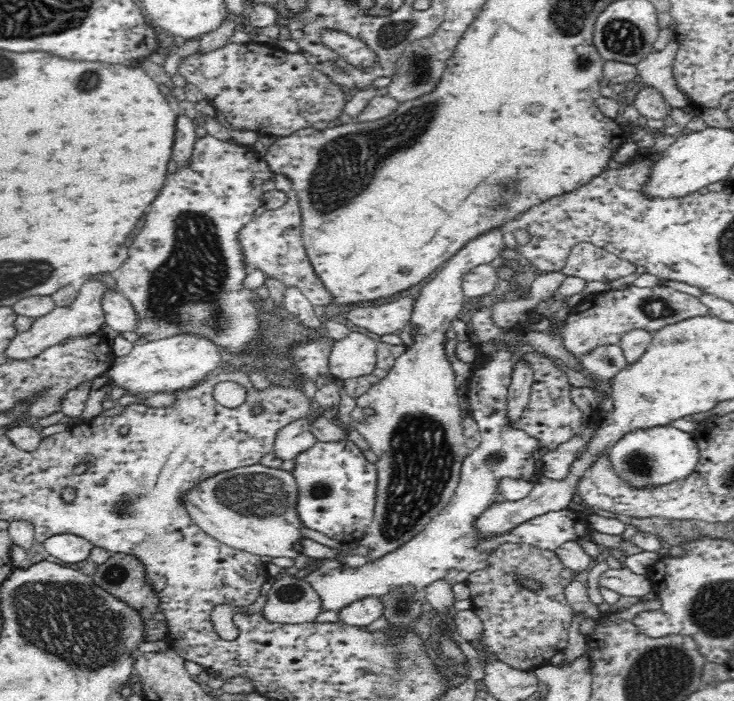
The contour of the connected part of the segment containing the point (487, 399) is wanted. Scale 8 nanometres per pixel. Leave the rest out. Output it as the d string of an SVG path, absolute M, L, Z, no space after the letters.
M508 262L498 268L496 288L484 295L482 300L485 301L480 302L480 308L472 314L467 323L474 347L494 343L496 348L490 354L483 354L466 382L471 417L478 423L481 443L473 451L468 451L468 456L461 466L461 476L454 496L421 533L382 560L367 562L358 570L343 565L338 560L324 560L320 567L310 572L304 580L318 593L321 612L338 613L358 600L380 597L386 594L390 587L413 585L416 588L425 588L436 580L446 579L451 568L472 573L484 568L488 555L504 543L526 543L542 550L555 551L565 542L579 542L588 537L588 515L569 509L530 518L514 526L512 530L494 536L485 536L475 528L476 519L490 508L490 505L500 501L497 500L497 490L502 478L510 477L533 483L543 476L541 459L532 458L532 452L540 448L539 440L518 429L516 422L511 422L507 413L507 396L514 364L512 356L520 348L522 334L527 330L526 325L519 327L519 324L515 324L518 329L515 326L498 328L492 320L492 304L498 302L496 300L506 300L506 294L510 292L518 294L522 290L522 285L518 285L518 279L516 280L517 271L520 271L518 266Z

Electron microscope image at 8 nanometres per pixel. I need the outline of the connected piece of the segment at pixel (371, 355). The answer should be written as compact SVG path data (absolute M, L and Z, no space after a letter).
M350 330L344 338L332 342L329 373L342 380L371 374L376 366L376 354L376 341Z

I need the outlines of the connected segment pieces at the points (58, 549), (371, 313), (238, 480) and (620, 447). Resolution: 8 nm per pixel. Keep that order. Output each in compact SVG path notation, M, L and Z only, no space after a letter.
M54 534L42 543L48 554L68 563L79 563L89 558L93 544L76 534Z
M404 296L380 306L356 304L345 315L358 327L363 327L378 335L390 334L411 322L415 300L410 296Z
M258 463L249 467L237 468L217 474L215 477L212 477L211 480L204 481L202 485L198 486L198 488L192 489L191 492L183 498L183 502L186 502L187 511L191 514L191 519L198 526L200 526L204 532L207 532L212 538L215 538L217 541L231 546L232 548L244 550L250 554L255 554L259 557L272 556L272 558L280 558L280 556L286 556L286 558L293 558L296 560L296 558L300 558L300 556L302 556L302 551L298 552L298 550L294 550L294 544L300 544L300 542L304 540L304 536L302 536L302 528L305 526L303 519L299 517L299 502L297 501L297 498L299 496L300 489L295 479L294 469L280 470L266 467Z
M668 425L628 433L609 449L607 455L618 480L634 488L644 488L687 480L699 464L700 449L694 434Z

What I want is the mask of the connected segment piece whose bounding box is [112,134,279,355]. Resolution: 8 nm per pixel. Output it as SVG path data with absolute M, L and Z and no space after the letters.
M211 134L196 139L190 164L168 174L164 188L144 216L140 234L132 240L128 262L112 273L120 292L139 314L136 333L142 340L168 338L174 334L204 334L228 353L243 354L242 350L248 350L247 354L258 355L262 352L260 308L252 301L253 290L243 286L248 270L241 260L238 236L244 226L254 221L256 208L263 204L262 186L278 176L253 146L240 145L231 139L220 140Z

